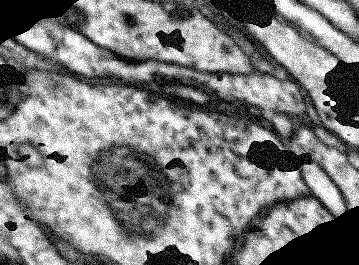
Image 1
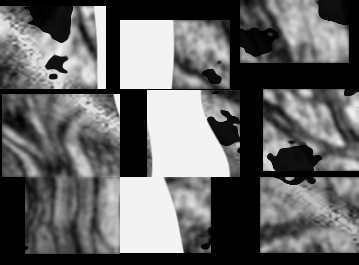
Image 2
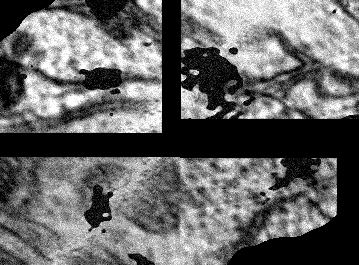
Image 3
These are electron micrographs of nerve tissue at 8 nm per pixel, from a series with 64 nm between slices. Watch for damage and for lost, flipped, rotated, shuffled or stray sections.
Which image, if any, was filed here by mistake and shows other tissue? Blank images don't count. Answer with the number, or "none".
none

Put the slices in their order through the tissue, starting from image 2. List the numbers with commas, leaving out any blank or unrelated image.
2, 3, 1

